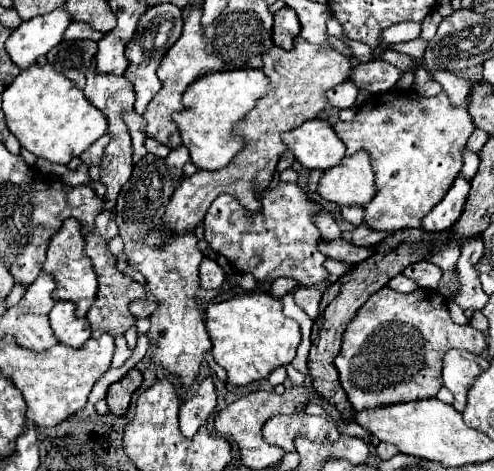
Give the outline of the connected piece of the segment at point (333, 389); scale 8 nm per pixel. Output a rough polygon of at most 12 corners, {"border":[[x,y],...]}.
{"border":[[393,232],[321,298],[313,322],[313,388],[345,422],[355,416],[333,358],[355,310],[389,278],[427,258],[443,234]]}

